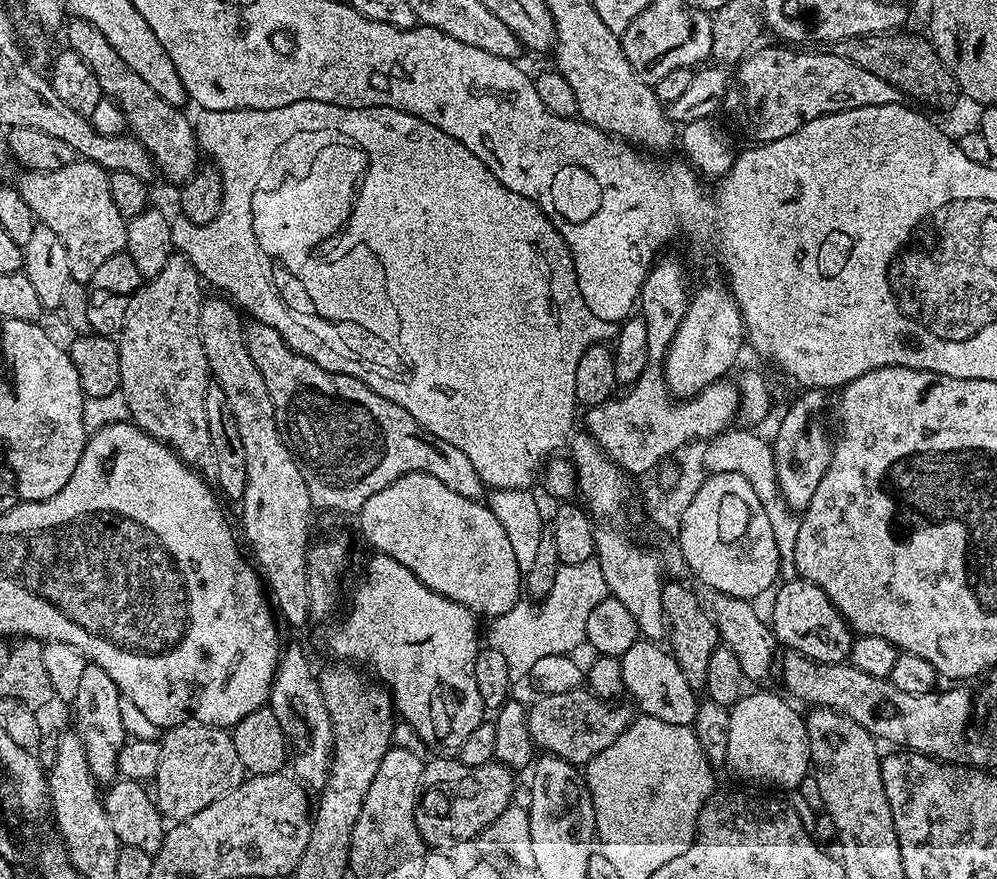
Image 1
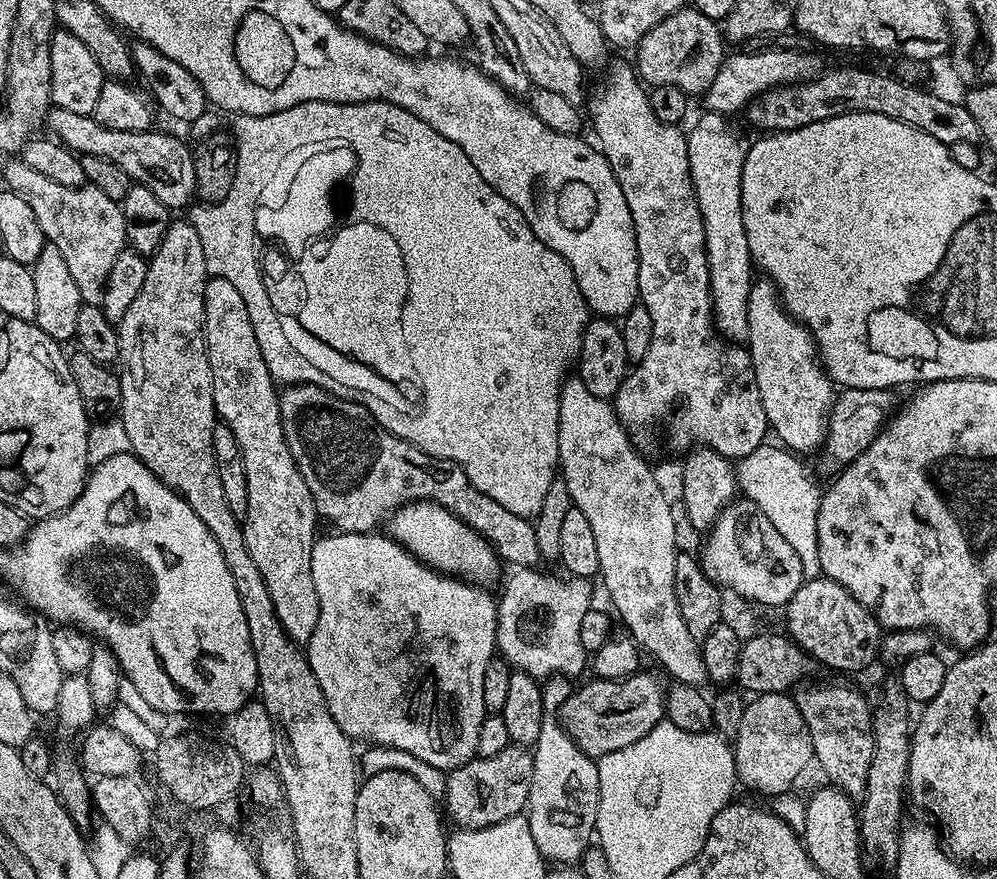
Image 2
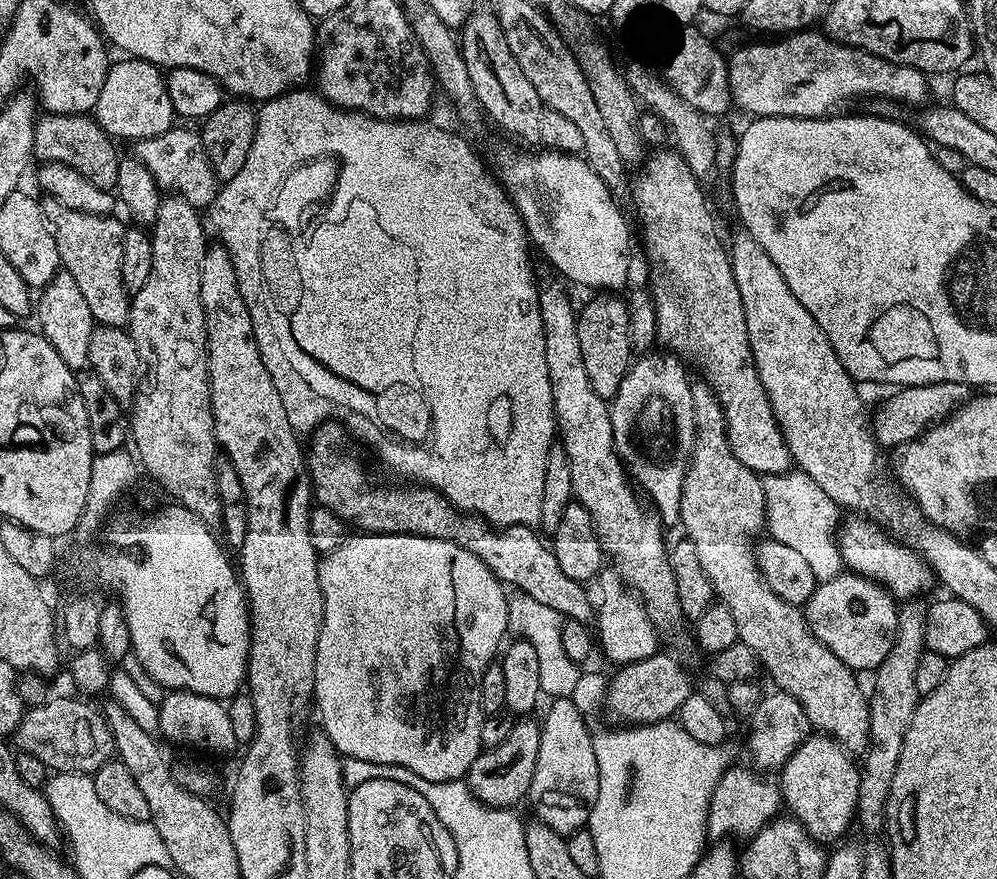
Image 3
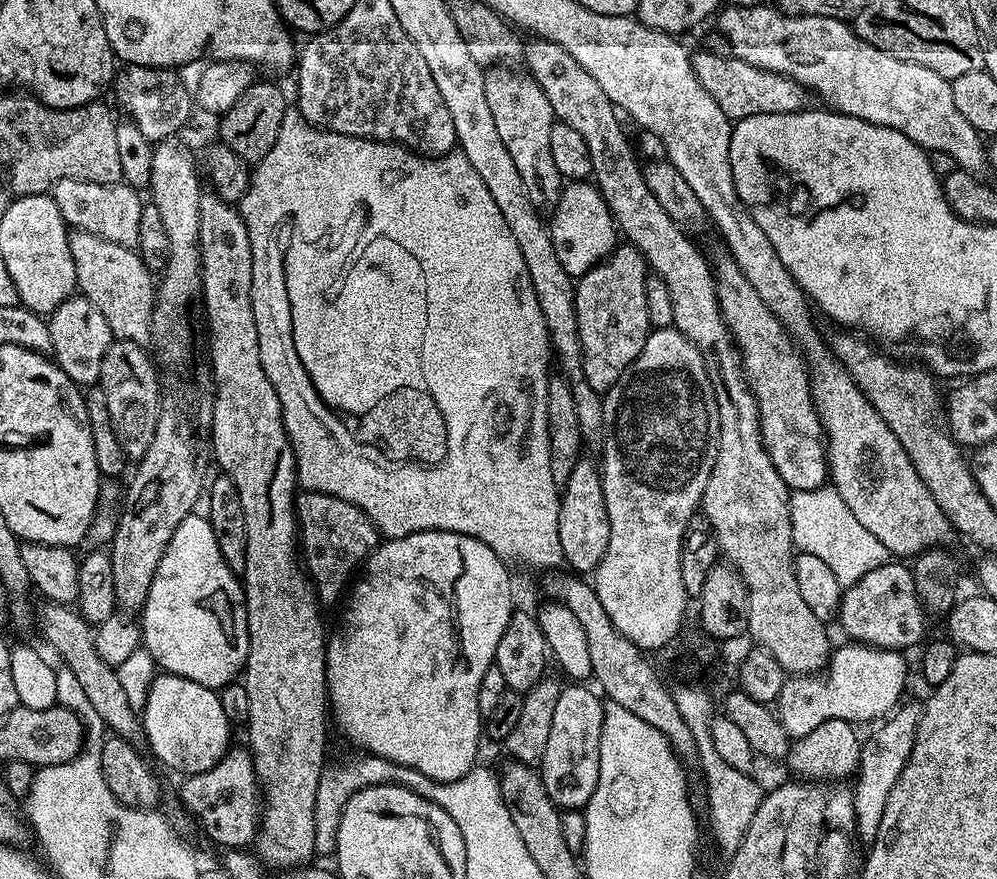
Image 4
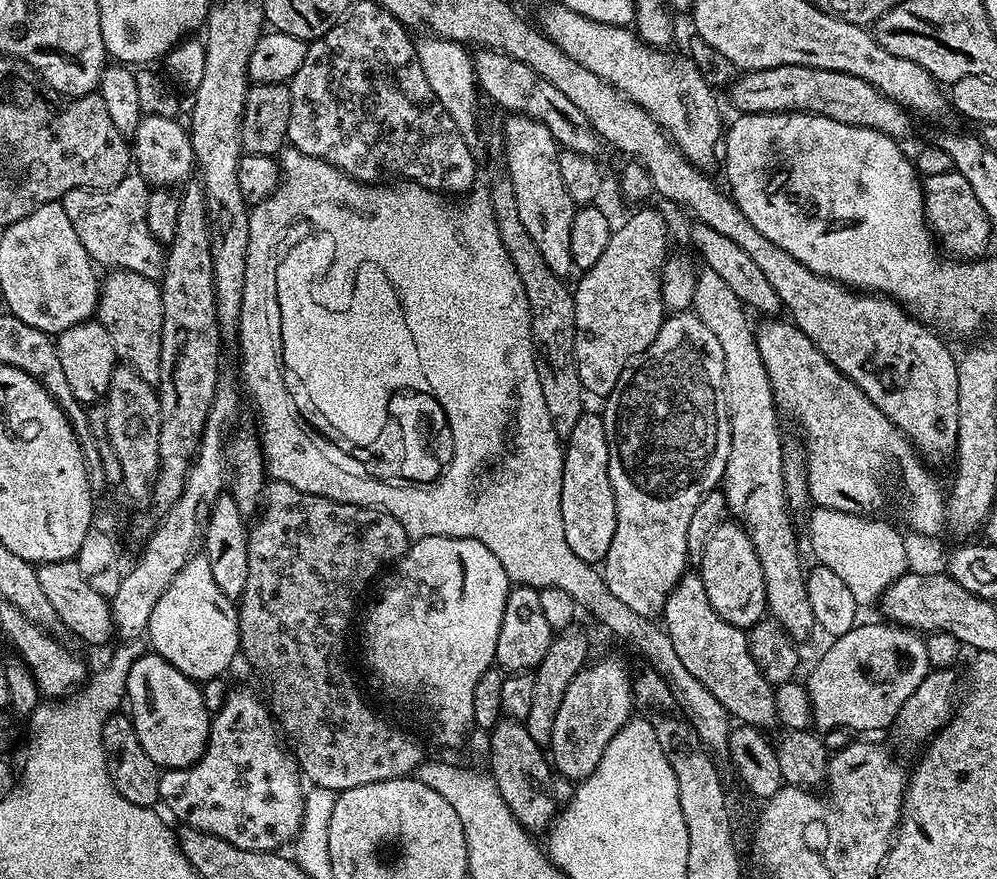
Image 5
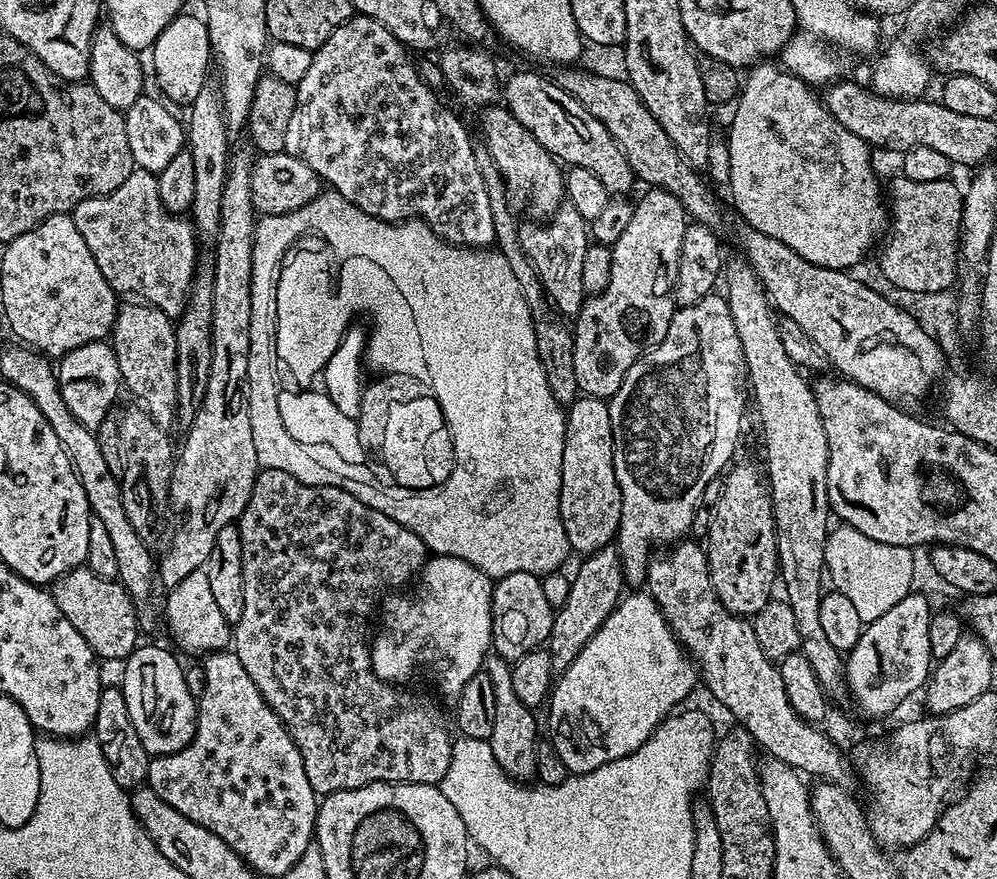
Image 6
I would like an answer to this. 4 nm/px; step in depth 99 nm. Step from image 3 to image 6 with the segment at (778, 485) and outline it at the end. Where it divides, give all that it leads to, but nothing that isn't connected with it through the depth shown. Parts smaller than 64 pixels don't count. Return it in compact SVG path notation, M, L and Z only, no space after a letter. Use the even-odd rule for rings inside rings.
M845 523L836 527L829 531L824 551L824 567L830 577L831 587L850 598L854 610L858 610L860 620L869 622L881 618L882 614L898 605L898 602L912 592L913 549L874 542L874 538L866 538L866 534Z

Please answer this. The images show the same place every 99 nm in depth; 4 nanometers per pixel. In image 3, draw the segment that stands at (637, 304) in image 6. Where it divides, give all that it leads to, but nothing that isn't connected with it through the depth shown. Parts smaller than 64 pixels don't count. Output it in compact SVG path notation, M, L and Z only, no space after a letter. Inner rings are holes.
M596 294L579 309L578 343L582 345L582 362L586 366L586 375L590 377L590 386L606 401L611 402L618 394L618 386L622 386L622 378L626 378L630 365L634 360L632 343L630 342L630 314L628 305L616 294Z

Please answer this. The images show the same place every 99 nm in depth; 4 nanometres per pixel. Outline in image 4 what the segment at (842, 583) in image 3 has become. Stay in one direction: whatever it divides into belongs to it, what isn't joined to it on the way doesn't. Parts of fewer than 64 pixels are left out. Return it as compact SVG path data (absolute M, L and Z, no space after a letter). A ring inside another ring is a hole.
M889 562L843 589L838 621L849 641L874 648L907 650L925 639L924 616L926 609L920 601L911 567L907 563Z

